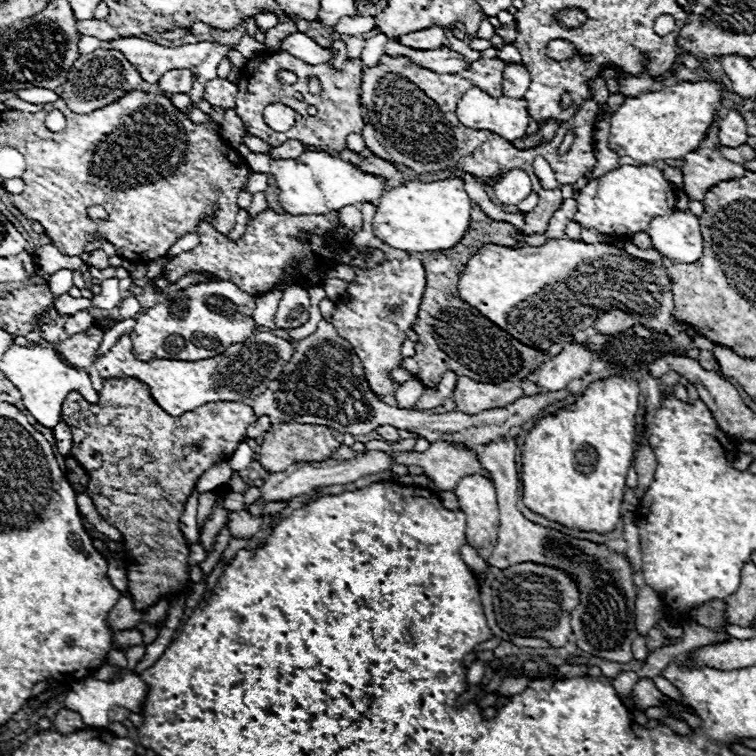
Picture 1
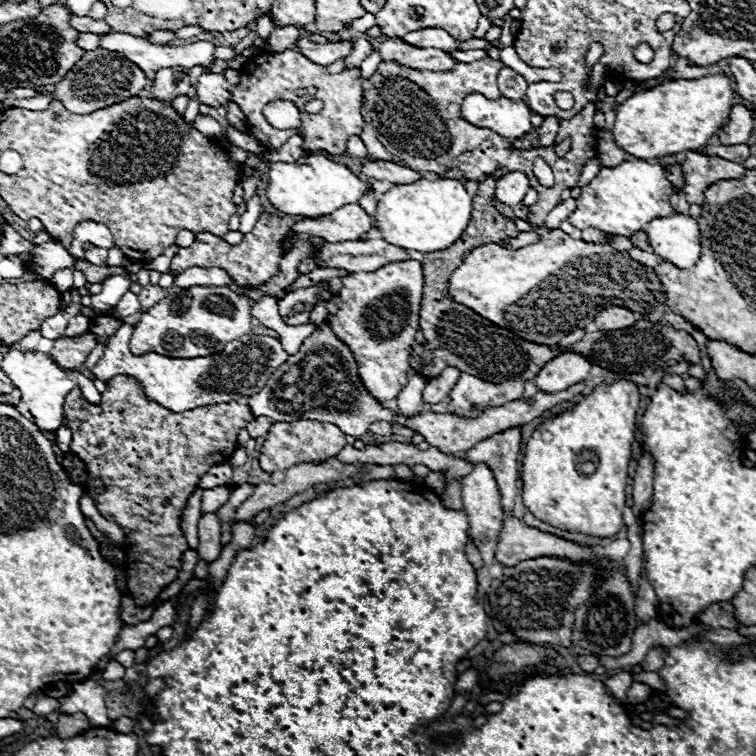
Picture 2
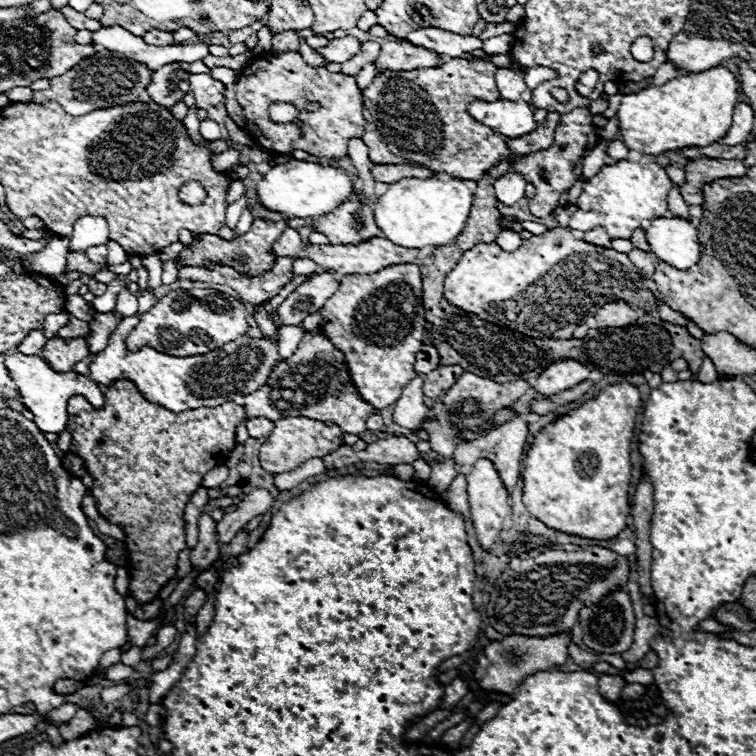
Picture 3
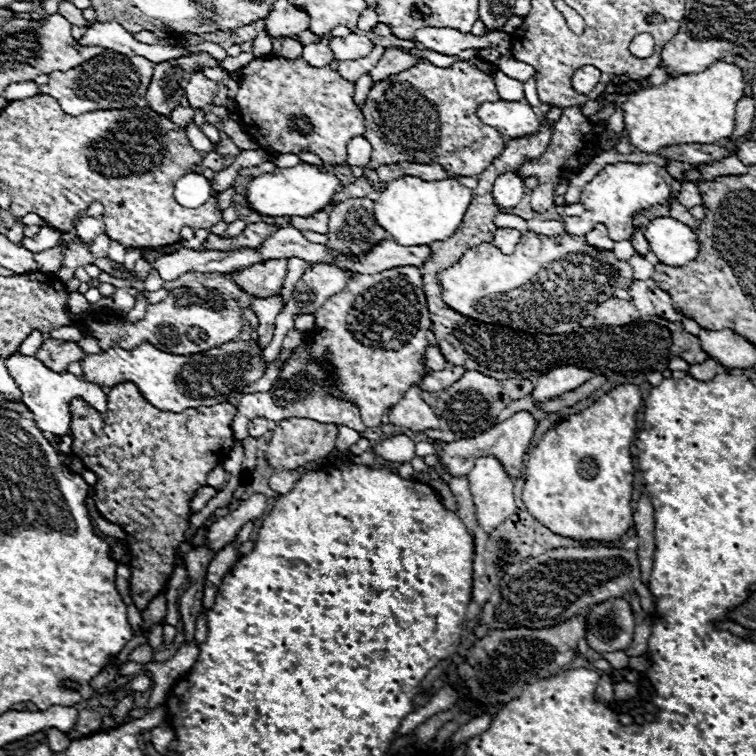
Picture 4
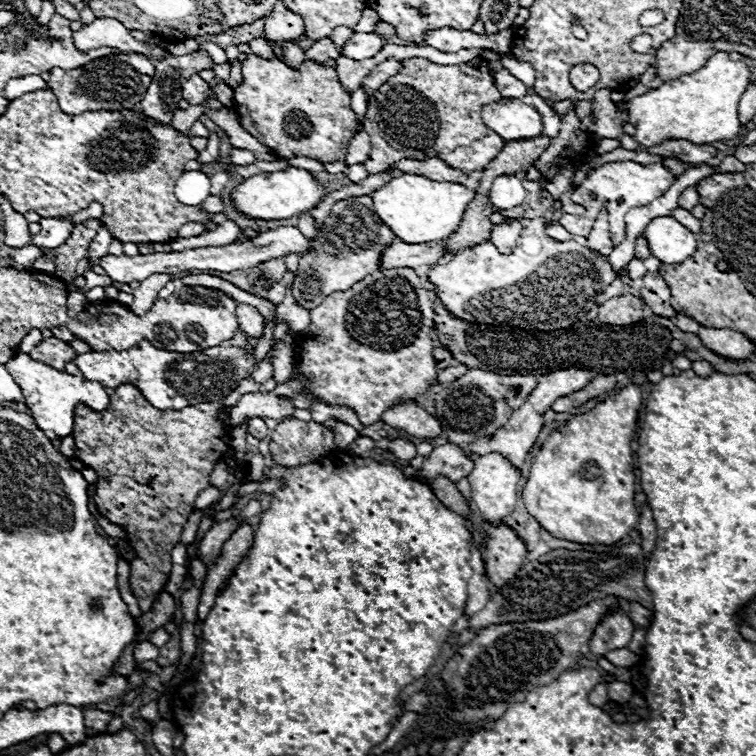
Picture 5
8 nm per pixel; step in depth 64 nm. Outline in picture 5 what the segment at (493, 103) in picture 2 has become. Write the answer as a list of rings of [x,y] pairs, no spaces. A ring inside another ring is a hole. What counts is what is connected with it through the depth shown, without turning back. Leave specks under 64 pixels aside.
[[[502,98],[482,108],[482,120],[502,140],[528,140],[542,136],[542,116],[518,98]]]

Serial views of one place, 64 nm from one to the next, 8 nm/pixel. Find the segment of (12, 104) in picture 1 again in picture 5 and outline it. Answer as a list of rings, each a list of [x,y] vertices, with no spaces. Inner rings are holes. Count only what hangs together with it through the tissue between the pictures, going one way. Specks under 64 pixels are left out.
[[[114,54],[94,60],[82,68],[74,68],[72,72],[54,68],[54,72],[50,72],[48,88],[56,94],[58,104],[66,114],[80,114],[86,110],[136,110],[136,104],[152,82],[152,76],[154,66],[146,56]]]

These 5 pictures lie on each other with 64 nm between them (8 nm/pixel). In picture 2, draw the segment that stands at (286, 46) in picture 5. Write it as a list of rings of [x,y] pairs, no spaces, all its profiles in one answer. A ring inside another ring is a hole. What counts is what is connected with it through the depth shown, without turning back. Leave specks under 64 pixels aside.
[[[274,28],[268,38],[268,46],[272,52],[284,52],[288,48],[294,48],[298,38],[300,38],[298,28]]]

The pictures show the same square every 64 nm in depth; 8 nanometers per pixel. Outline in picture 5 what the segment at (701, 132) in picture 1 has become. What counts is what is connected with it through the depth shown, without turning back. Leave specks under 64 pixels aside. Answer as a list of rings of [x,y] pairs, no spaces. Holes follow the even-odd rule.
[[[716,52],[706,66],[692,74],[664,82],[660,88],[628,100],[628,122],[636,128],[634,138],[642,146],[654,146],[662,140],[690,140],[694,144],[712,144],[732,140],[742,130],[738,120],[738,102],[750,84],[750,68],[742,60],[732,60],[730,52]]]

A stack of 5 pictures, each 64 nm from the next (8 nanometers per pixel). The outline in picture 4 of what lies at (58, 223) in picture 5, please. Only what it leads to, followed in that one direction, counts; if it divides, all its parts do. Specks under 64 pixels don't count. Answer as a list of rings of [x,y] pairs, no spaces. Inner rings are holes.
[[[42,224],[40,234],[34,236],[34,238],[24,238],[22,240],[22,246],[28,248],[28,250],[32,250],[32,252],[42,252],[42,250],[48,250],[48,248],[58,246],[62,242],[62,236],[64,236],[64,232],[56,230],[50,224]]]

